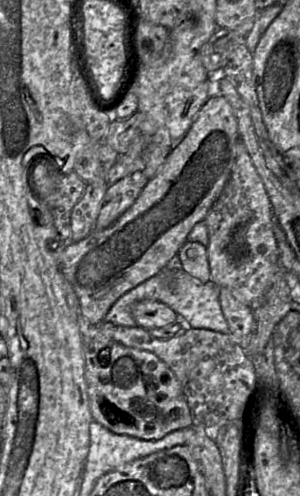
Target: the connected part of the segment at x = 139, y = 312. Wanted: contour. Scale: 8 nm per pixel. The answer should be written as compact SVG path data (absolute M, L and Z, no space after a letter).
M142 300L131 308L137 326L150 330L161 328L178 321L178 315L166 304L156 300Z

